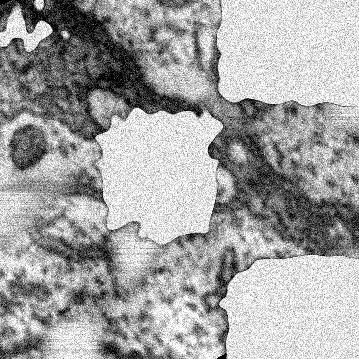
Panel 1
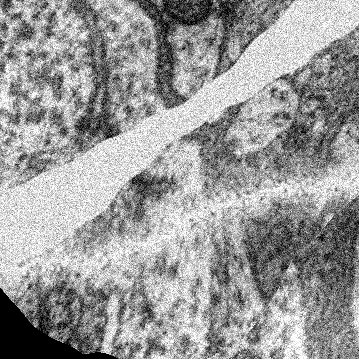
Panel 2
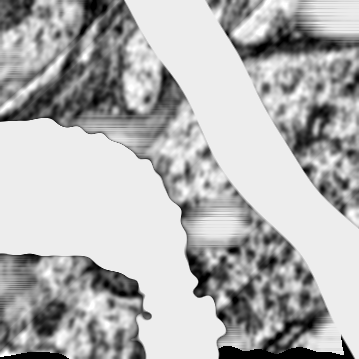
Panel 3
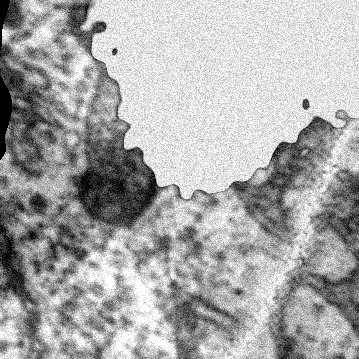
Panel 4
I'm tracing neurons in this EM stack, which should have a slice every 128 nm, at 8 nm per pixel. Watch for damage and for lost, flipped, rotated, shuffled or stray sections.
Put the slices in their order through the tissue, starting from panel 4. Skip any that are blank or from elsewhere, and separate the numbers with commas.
4, 3, 2, 1

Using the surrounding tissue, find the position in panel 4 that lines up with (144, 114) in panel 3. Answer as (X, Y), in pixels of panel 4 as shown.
(275, 212)

